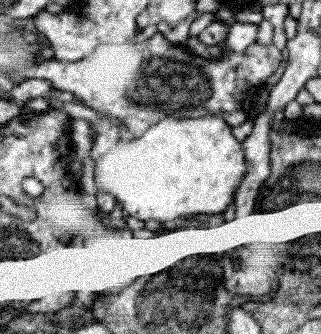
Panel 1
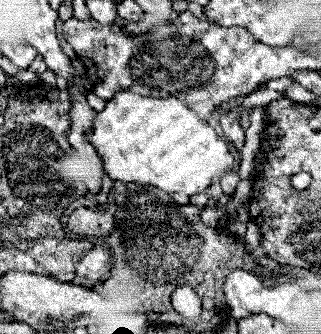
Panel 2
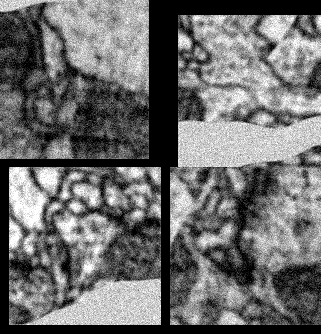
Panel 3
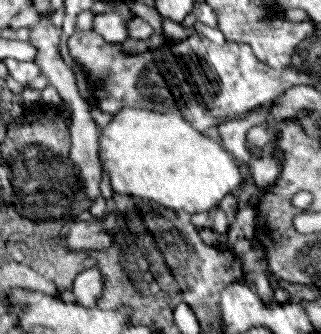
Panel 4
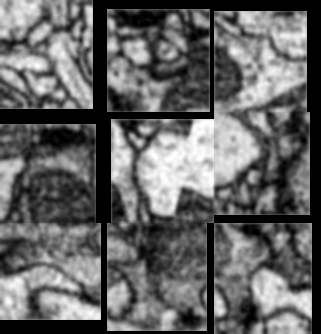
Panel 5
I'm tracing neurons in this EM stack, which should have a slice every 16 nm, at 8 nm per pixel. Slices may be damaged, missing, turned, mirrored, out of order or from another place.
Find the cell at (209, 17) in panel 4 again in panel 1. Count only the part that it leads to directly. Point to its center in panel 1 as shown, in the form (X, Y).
(149, 16)

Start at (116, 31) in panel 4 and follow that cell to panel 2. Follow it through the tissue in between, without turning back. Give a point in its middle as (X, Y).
(104, 10)

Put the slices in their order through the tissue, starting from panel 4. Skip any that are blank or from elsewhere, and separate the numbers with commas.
4, 5, 1, 2, 3

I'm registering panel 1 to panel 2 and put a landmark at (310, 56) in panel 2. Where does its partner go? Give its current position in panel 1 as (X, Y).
(32, 67)

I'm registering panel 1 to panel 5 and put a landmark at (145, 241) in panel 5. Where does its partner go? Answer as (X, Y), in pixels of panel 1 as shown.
(221, 268)

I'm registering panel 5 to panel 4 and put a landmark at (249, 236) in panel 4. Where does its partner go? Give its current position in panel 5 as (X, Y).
(274, 210)

